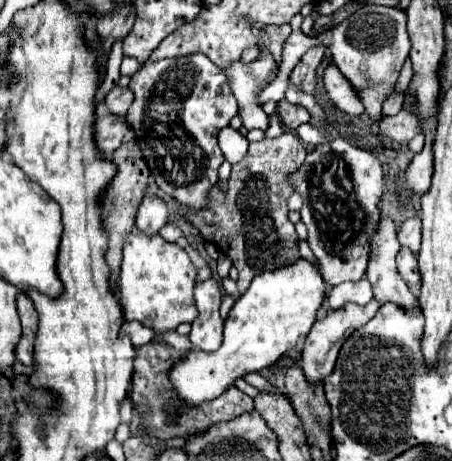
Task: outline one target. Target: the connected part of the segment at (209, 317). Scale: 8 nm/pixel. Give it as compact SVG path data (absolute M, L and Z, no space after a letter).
M209 278L195 284L195 302L199 316L193 320L191 342L203 352L213 352L221 346L223 340L223 318L219 314L221 306L221 286Z

